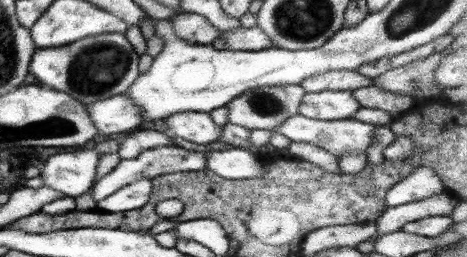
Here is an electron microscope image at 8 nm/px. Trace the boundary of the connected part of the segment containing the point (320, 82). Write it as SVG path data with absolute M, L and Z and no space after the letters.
M331 70L313 75L301 81L306 93L321 92L324 90L357 90L373 84L373 79L367 78L352 70Z

